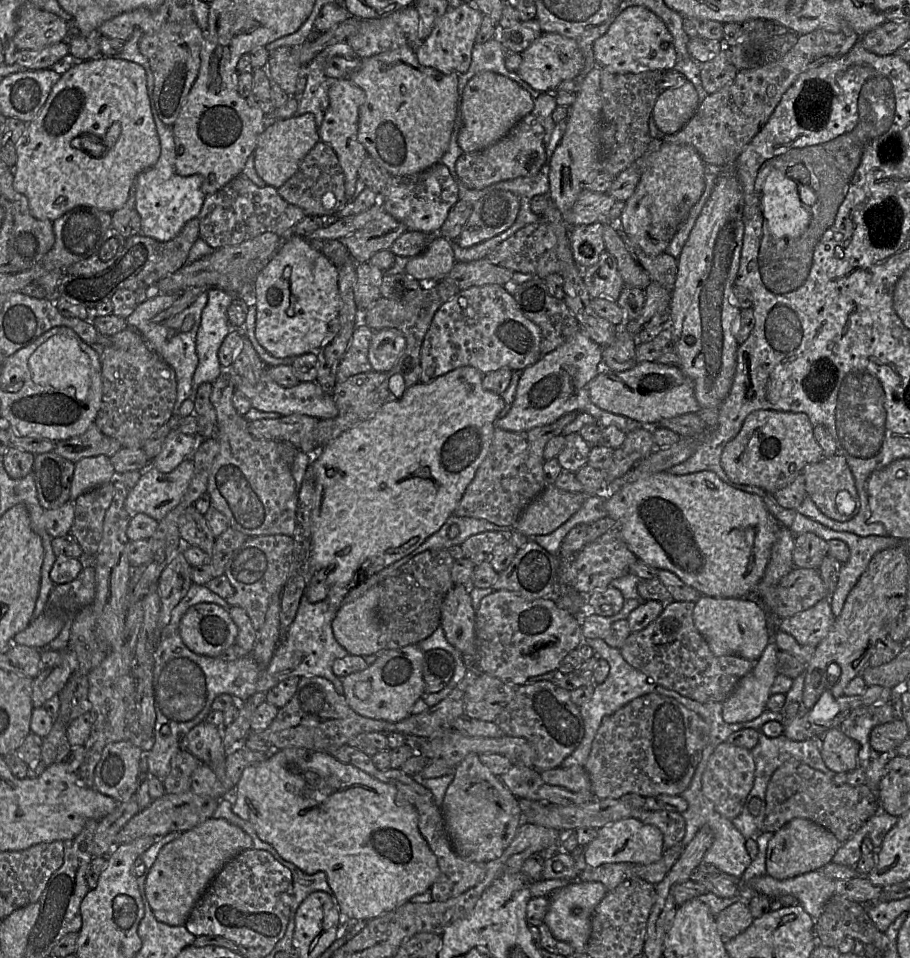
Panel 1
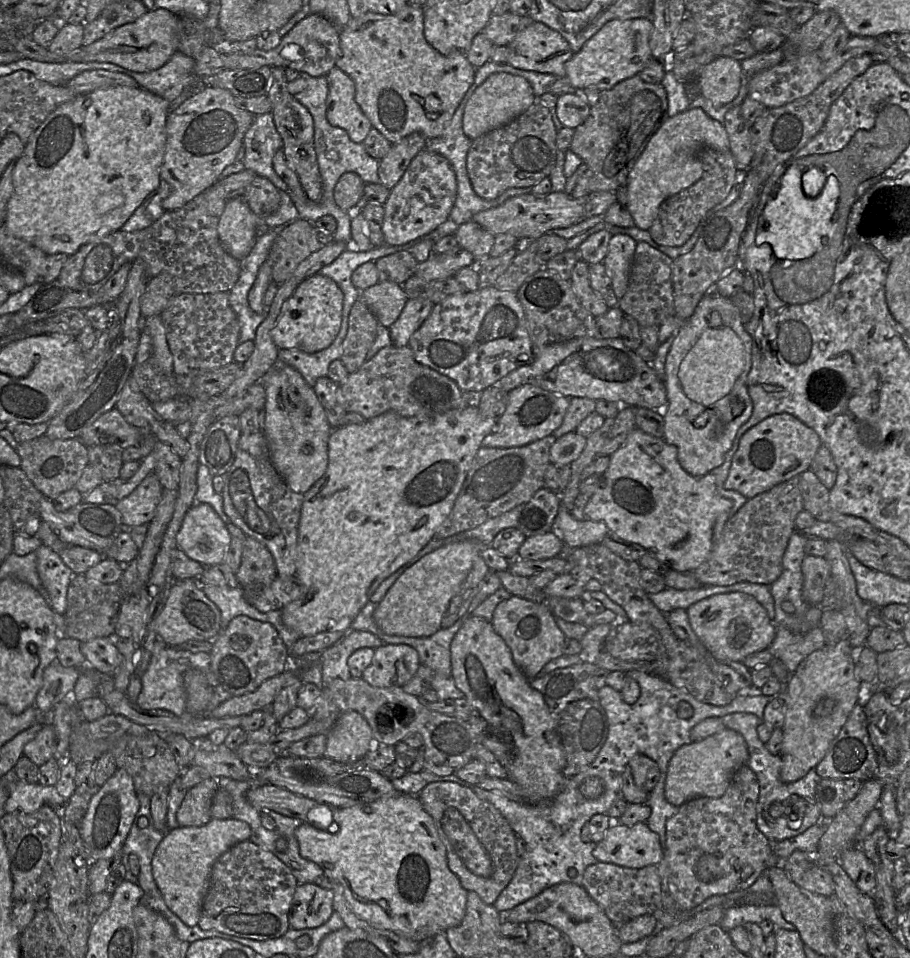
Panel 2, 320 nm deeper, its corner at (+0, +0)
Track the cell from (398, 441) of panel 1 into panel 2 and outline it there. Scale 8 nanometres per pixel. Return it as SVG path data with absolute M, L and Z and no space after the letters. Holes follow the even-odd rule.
M475 406L450 410L442 414L402 417L394 411L387 411L364 423L349 424L332 430L328 440L328 466L324 475L305 493L298 524L296 547L296 576L301 582L301 595L281 609L282 621L299 637L313 636L331 630L351 630L351 623L370 597L386 578L414 558L434 537L438 528L450 514L460 493L482 440L492 433L496 420L485 418Z

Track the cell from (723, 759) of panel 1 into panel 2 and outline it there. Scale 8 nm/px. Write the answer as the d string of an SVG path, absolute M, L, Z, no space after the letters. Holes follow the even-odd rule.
M748 765L733 775L726 792L719 798L696 797L681 806L666 822L663 858L658 866L662 893L669 895L682 910L690 910L715 895L726 895L748 889L768 867L780 865L772 852L772 843L756 825L759 784Z

